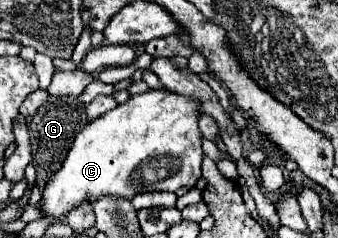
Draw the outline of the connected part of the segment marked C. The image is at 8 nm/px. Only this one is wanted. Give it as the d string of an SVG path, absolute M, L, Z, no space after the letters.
M148 89L146 93L132 95L126 103L104 113L88 123L74 139L66 161L60 171L48 177L44 197L40 201L48 219L68 215L70 209L80 205L88 195L116 195L132 199L134 193L144 191L178 191L180 187L192 189L202 177L202 133L198 127L202 107L192 97L178 97L166 89Z

